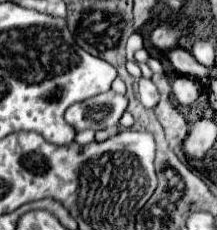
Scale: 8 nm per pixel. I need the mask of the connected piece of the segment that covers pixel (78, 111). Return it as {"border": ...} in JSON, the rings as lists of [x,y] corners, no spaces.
{"border":[[[113,90],[97,94],[85,102],[77,102],[67,108],[67,124],[75,130],[105,130],[119,124],[119,118],[127,110],[127,98]]]}

